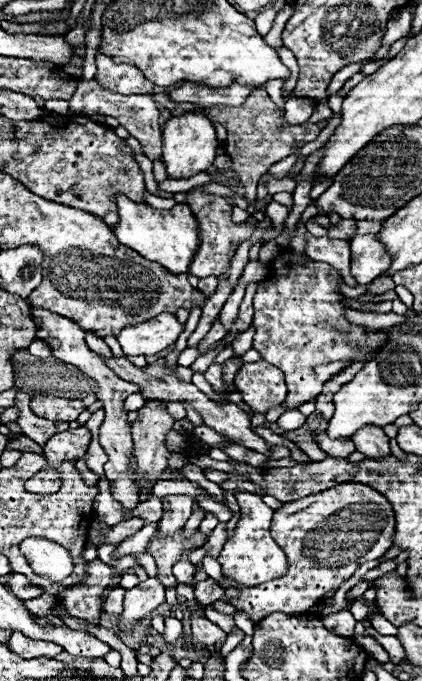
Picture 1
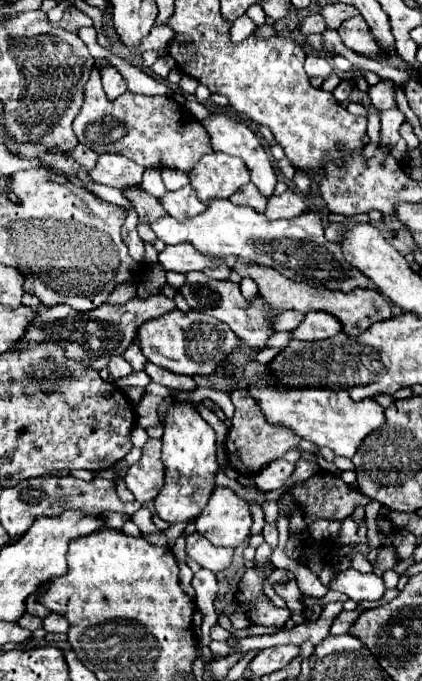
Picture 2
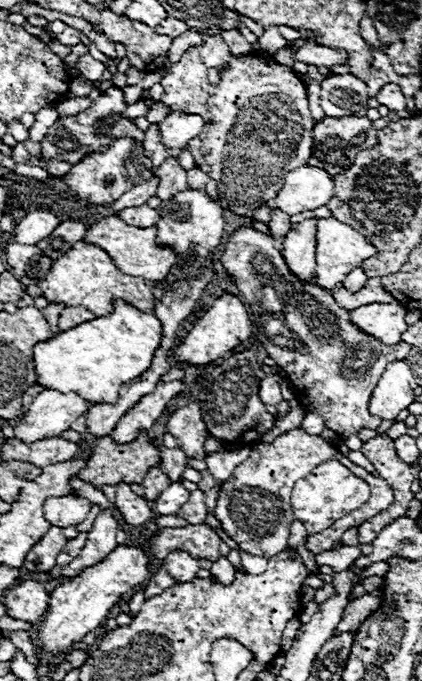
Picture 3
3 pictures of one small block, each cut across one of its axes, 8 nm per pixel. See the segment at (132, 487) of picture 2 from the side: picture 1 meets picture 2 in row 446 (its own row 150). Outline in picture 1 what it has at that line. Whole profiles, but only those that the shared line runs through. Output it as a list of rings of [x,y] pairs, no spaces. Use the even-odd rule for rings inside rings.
[[[80,80],[76,86],[76,92],[70,100],[70,112],[76,116],[94,116],[94,114],[104,114],[104,116],[114,116],[120,120],[120,126],[124,126],[130,136],[134,136],[140,144],[144,154],[150,160],[162,160],[160,148],[162,148],[162,128],[160,128],[160,110],[154,102],[154,94],[132,94],[132,96],[120,96],[118,92],[108,92],[102,84],[96,80]]]

